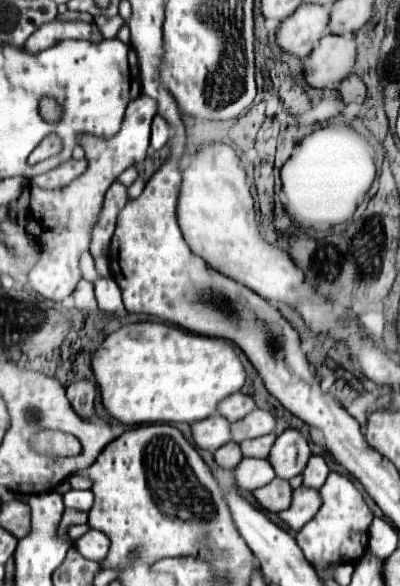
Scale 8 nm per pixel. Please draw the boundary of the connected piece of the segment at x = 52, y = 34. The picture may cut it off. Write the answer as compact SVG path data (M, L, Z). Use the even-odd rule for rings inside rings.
M53 20L53 22L43 24L37 32L33 32L29 36L29 40L25 42L25 48L29 48L29 52L39 52L39 50L55 46L57 42L67 40L67 38L83 38L83 40L91 40L91 42L101 42L103 34L99 32L99 28L95 24Z

